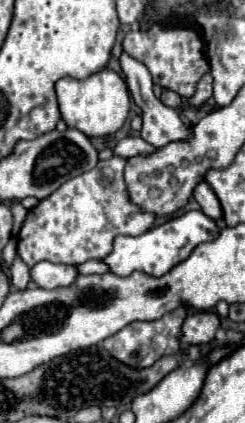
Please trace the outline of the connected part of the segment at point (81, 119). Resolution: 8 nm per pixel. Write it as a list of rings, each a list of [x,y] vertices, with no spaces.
[[[109,68],[95,72],[85,80],[61,78],[55,84],[55,92],[57,92],[61,116],[67,122],[67,126],[79,128],[87,136],[111,136],[111,134],[115,134],[125,124],[127,114],[129,114],[129,106],[131,106],[131,98],[129,98],[129,90],[127,90],[125,80]]]

